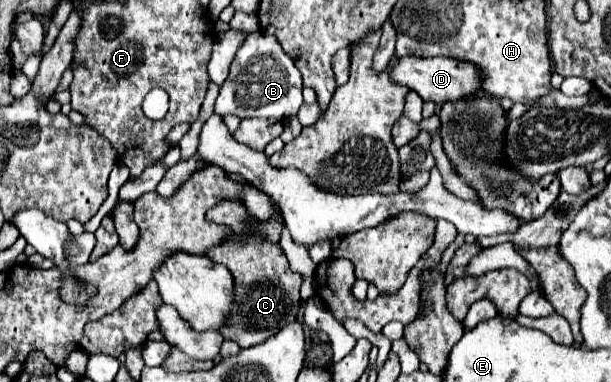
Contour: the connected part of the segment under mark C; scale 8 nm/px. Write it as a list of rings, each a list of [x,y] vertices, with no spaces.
[[[225,198],[217,206],[209,208],[205,218],[215,224],[225,224],[233,232],[233,236],[225,238],[221,244],[209,248],[207,252],[211,262],[229,268],[235,286],[233,310],[219,332],[223,334],[223,338],[235,340],[241,348],[249,348],[253,344],[259,344],[261,340],[267,340],[279,328],[289,324],[289,320],[297,318],[297,310],[301,306],[299,286],[303,278],[289,268],[289,262],[277,244],[261,238],[253,230],[253,220],[241,200]]]

